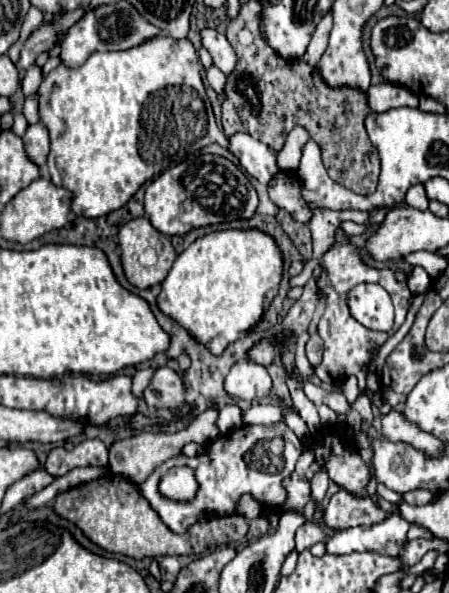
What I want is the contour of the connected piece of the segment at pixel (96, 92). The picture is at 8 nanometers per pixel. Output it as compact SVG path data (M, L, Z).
M154 36L130 50L122 50L122 52L94 52L82 66L78 68L66 68L66 66L58 66L56 70L52 70L48 74L46 80L42 80L40 84L40 120L46 124L48 132L50 132L50 142L52 142L52 148L50 148L50 156L48 156L48 170L50 170L50 176L52 176L52 182L56 186L64 186L66 190L72 192L72 212L74 214L82 214L86 218L100 218L108 212L114 212L118 208L122 208L134 194L136 190L150 178L158 176L160 172L184 162L184 158L192 152L198 152L202 150L204 146L208 144L220 144L226 148L226 136L218 130L216 126L216 118L214 118L214 112L212 112L212 106L210 106L210 100L206 96L206 90L204 90L204 84L202 84L202 64L200 64L200 58L192 46L190 40L174 40L174 38L168 38L168 36Z

